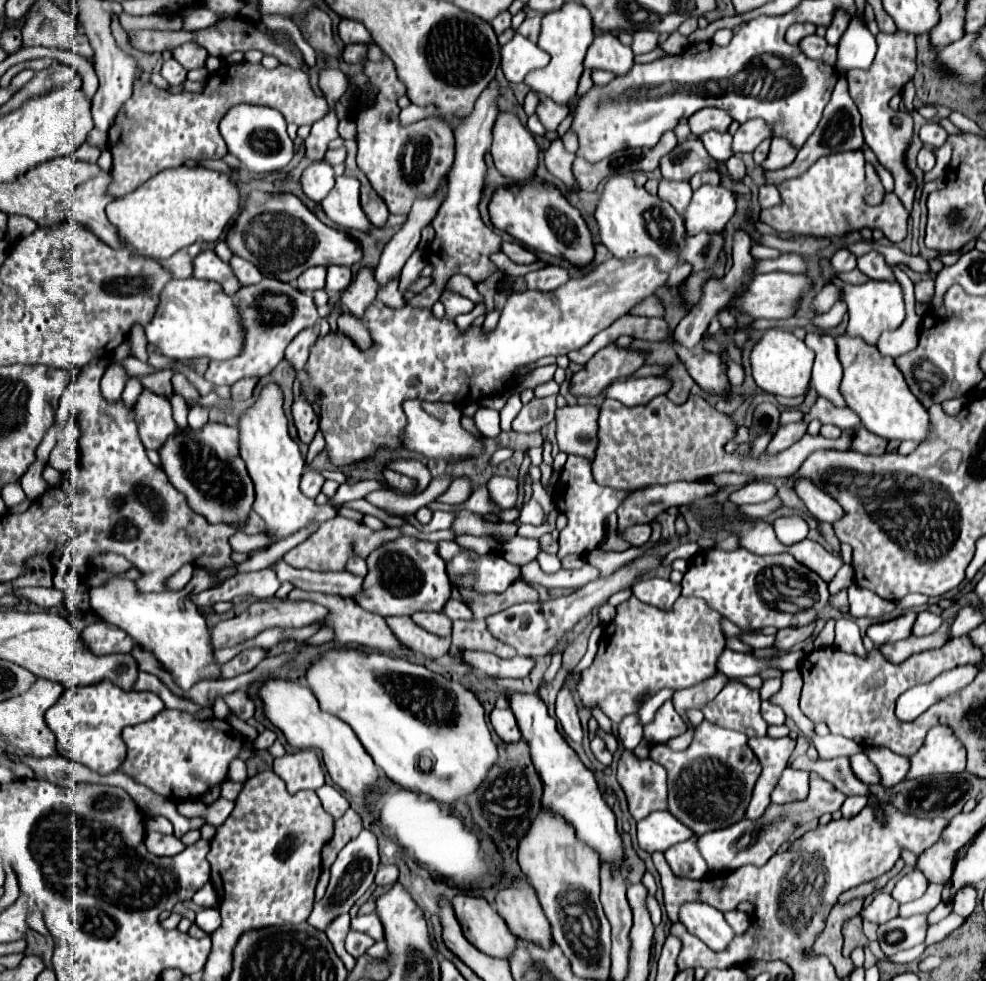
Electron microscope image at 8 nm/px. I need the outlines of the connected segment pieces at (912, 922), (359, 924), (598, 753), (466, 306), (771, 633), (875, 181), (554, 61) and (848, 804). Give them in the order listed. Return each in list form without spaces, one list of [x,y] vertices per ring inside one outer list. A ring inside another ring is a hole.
[[[914,915],[914,917],[896,917],[888,923],[882,923],[878,927],[878,943],[880,949],[886,955],[898,953],[902,949],[910,949],[924,941],[926,935],[926,915]]]
[[[376,913],[354,917],[352,919],[352,929],[370,935],[374,941],[382,941],[384,939],[384,929],[382,929],[382,923],[380,923],[380,919],[378,919]]]
[[[594,737],[592,743],[590,743],[590,749],[594,753],[594,757],[602,763],[602,765],[610,765],[612,763],[612,753],[606,749],[604,741],[600,737]]]
[[[444,289],[440,301],[444,303],[448,317],[456,317],[456,315],[460,315],[460,313],[468,313],[468,311],[474,309],[474,303],[472,303],[470,299],[466,299],[466,297],[450,291],[450,289]]]
[[[766,627],[759,635],[745,633],[738,638],[753,649],[769,648],[774,644],[777,631],[774,627]]]
[[[866,163],[865,165],[866,181],[869,182],[869,189],[865,195],[865,201],[869,205],[879,205],[884,196],[884,188],[874,167]]]
[[[566,1],[560,11],[550,11],[542,17],[542,29],[538,37],[538,47],[550,55],[550,63],[542,69],[530,71],[524,79],[524,85],[538,93],[540,97],[550,97],[554,103],[566,105],[578,91],[578,81],[584,71],[584,57],[594,39],[592,17],[584,5]]]
[[[862,795],[848,797],[844,801],[844,805],[842,805],[842,817],[854,817],[854,815],[858,815],[858,811],[862,811],[866,807],[866,803],[868,803],[868,799],[864,799]]]

